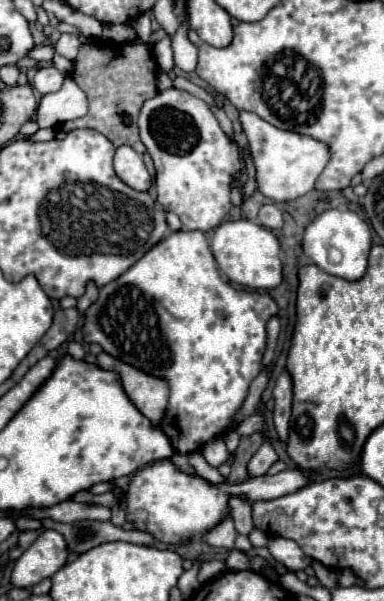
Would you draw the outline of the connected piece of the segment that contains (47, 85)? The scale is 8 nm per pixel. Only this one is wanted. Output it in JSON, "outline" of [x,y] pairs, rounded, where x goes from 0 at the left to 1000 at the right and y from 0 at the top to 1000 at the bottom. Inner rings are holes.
{"outline":[[[107,113],[91,120],[86,146],[107,156],[148,153],[164,143],[164,133],[169,133],[169,126],[148,113]]]}

